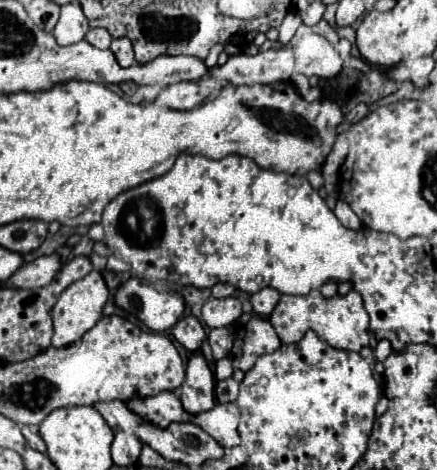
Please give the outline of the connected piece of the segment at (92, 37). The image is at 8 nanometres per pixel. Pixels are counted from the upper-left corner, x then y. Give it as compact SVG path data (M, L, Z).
M90 28L88 34L86 34L86 42L106 50L110 46L110 42L112 42L112 36L104 28Z

